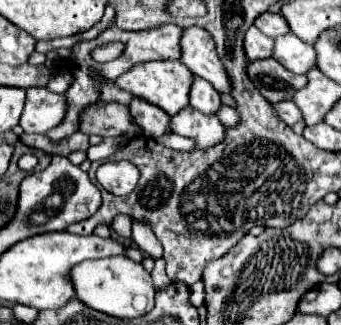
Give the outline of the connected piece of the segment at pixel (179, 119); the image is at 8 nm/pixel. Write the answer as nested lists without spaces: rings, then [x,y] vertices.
[[[191,106],[171,118],[171,132],[193,138],[199,150],[213,148],[225,138],[225,126],[217,116],[205,116]]]

